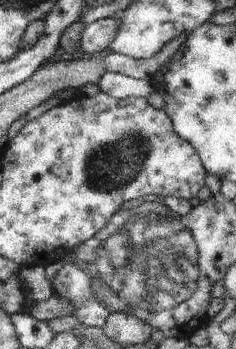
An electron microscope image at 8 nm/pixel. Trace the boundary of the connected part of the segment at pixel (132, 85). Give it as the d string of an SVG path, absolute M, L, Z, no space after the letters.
M106 71L99 79L98 86L100 90L116 98L125 100L125 98L147 98L153 91L151 81L134 79L119 73Z

